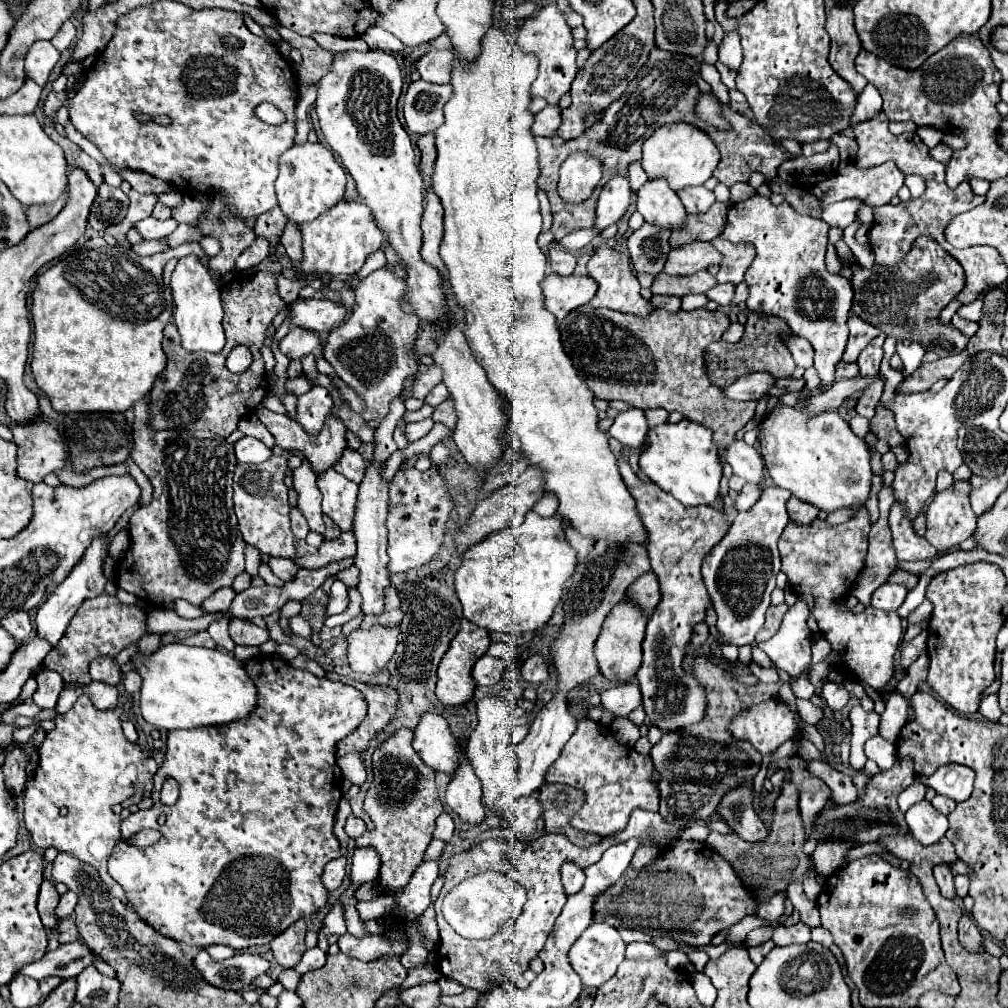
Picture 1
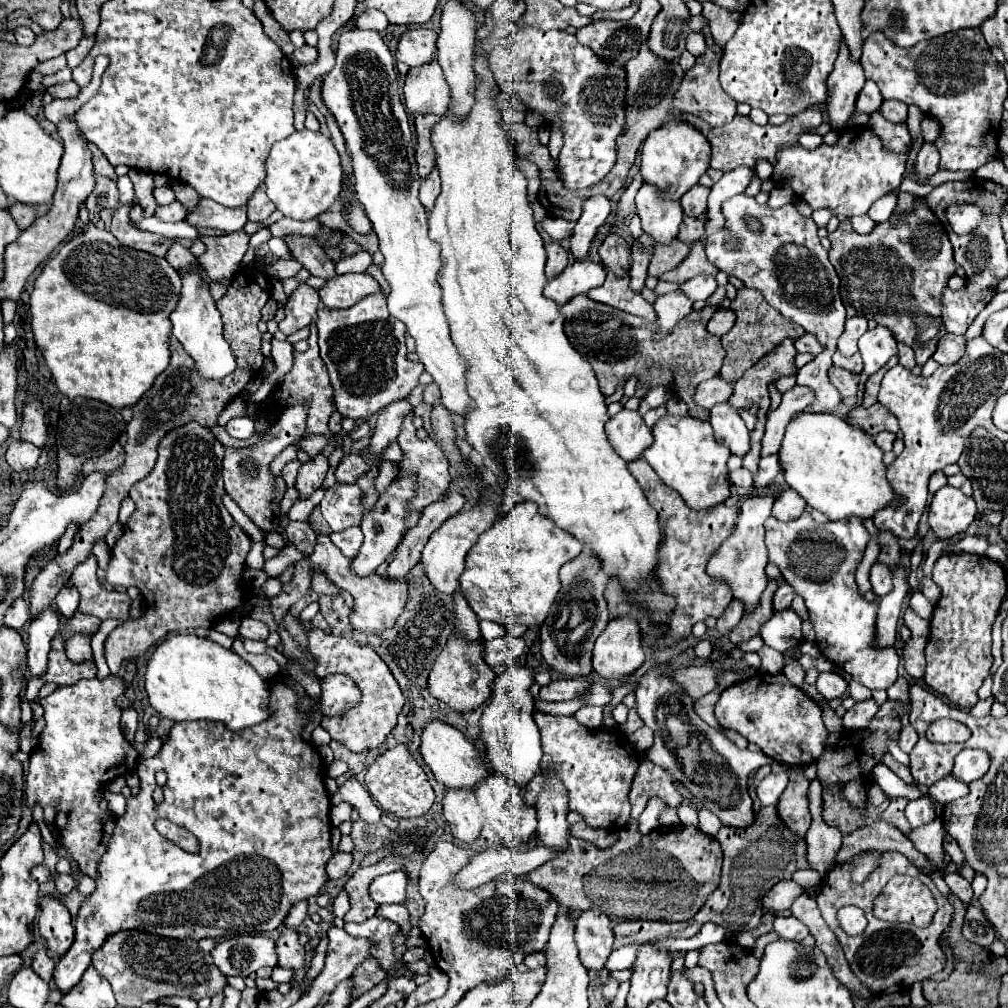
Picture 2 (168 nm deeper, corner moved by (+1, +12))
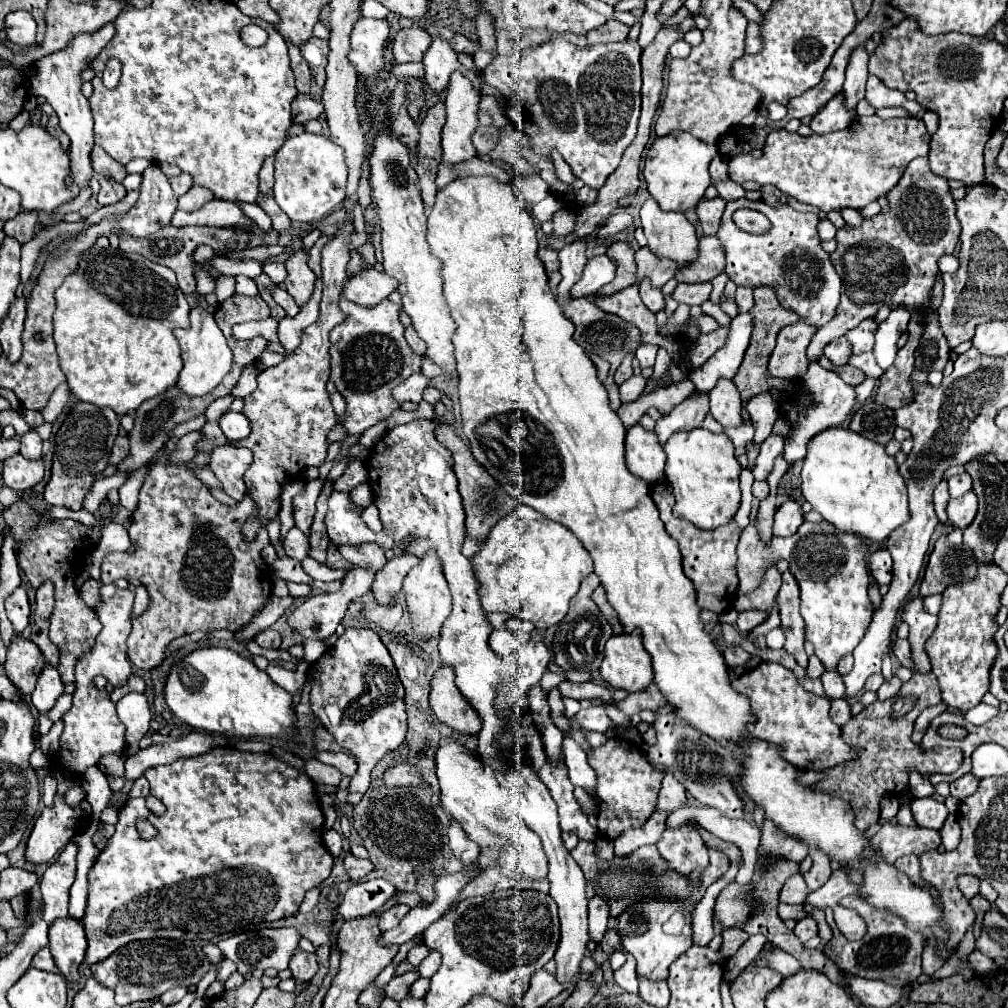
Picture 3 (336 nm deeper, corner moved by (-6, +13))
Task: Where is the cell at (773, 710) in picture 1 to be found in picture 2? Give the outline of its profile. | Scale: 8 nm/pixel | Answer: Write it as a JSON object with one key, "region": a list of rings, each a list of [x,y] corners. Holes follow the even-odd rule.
{"region":[[[757,673],[757,677],[727,687],[715,705],[715,719],[719,725],[741,733],[773,761],[791,767],[817,761],[823,753],[827,737],[827,729],[821,719],[821,707],[809,699],[805,691],[791,685],[783,673]]]}

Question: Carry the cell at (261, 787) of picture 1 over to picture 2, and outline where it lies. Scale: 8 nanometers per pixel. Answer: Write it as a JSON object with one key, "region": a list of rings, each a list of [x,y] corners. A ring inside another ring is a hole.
{"region":[[[327,675],[319,683],[321,683],[321,697],[311,699],[309,711],[303,715],[303,713],[299,713],[299,695],[291,689],[289,683],[285,683],[279,677],[273,677],[271,683],[269,683],[269,687],[271,687],[271,701],[269,701],[271,715],[269,715],[267,721],[263,721],[263,723],[259,723],[255,727],[243,729],[243,731],[235,731],[235,733],[227,731],[227,727],[223,727],[223,723],[175,723],[171,727],[169,739],[163,743],[161,751],[155,757],[141,759],[137,763],[137,775],[141,777],[141,791],[139,791],[139,795],[127,799],[125,813],[121,817],[117,817],[115,833],[111,835],[111,839],[107,843],[107,851],[105,851],[105,855],[103,855],[103,859],[99,863],[97,887],[87,897],[87,901],[81,905],[81,909],[79,909],[77,923],[75,923],[75,941],[73,941],[71,949],[57,961],[57,967],[55,967],[55,973],[53,973],[53,983],[55,983],[55,989],[59,993],[67,993],[69,989],[73,989],[79,983],[81,975],[91,965],[93,951],[107,939],[107,935],[113,935],[117,931],[139,929],[139,931],[155,933],[155,935],[161,935],[161,937],[173,937],[173,939],[187,939],[189,937],[189,939],[195,939],[195,941],[205,939],[205,937],[255,935],[255,933],[275,931],[283,923],[283,919],[287,917],[289,909],[295,903],[319,895],[321,887],[329,879],[327,873],[325,873],[325,865],[333,857],[333,845],[331,845],[331,829],[333,829],[333,825],[331,825],[331,819],[329,819],[331,799],[329,799],[329,793],[325,789],[325,761],[323,761],[321,753],[317,751],[317,747],[311,741],[305,741],[301,733],[313,721],[313,711],[319,711],[323,717],[335,717],[335,715],[343,715],[343,711],[349,711],[351,707],[355,707],[359,703],[359,687],[357,687],[357,683],[351,677],[347,677],[347,675]],[[157,771],[165,771],[167,773],[167,783],[163,785],[165,801],[159,807],[153,805],[153,797],[151,797],[153,791],[157,789],[157,781],[155,781]],[[157,817],[171,819],[179,827],[185,827],[187,831],[191,831],[197,837],[199,845],[201,845],[199,853],[195,853],[195,855],[187,853],[179,845],[175,845],[173,841],[163,839],[163,835],[159,835],[157,829],[155,829]]]}

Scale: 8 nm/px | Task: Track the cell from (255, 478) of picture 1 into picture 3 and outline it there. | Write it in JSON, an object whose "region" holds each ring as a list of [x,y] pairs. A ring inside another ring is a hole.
{"region":[[[216,446],[210,454],[210,470],[220,480],[222,490],[240,502],[244,498],[246,486],[244,486],[244,472],[252,464],[252,452],[246,448],[234,448],[234,446]]]}

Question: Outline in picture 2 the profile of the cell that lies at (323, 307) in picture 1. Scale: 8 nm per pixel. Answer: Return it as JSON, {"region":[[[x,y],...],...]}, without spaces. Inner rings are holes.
{"region":[[[367,273],[339,275],[319,289],[319,297],[327,309],[347,309],[365,295],[379,291],[379,283]]]}

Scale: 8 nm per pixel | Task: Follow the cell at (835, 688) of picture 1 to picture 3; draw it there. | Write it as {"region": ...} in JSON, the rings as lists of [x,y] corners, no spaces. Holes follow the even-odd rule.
{"region":[[[824,672],[820,676],[820,680],[822,680],[826,696],[830,696],[830,698],[842,698],[842,694],[844,694],[844,682],[842,682],[842,676],[838,672]]]}

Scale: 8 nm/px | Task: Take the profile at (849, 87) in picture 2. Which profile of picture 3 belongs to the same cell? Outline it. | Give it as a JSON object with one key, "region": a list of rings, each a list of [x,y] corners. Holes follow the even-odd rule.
{"region":[[[842,94],[834,96],[818,114],[814,114],[810,122],[810,130],[814,134],[830,134],[850,126],[856,112],[848,112],[842,104]]]}

